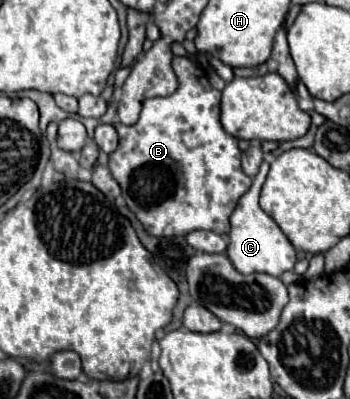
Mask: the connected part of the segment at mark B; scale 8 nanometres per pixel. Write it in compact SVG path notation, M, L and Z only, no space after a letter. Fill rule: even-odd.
M174 57L172 69L178 77L178 89L166 97L146 99L140 119L134 125L114 121L120 145L110 153L110 171L122 189L128 209L152 237L184 237L190 231L206 229L218 235L230 231L230 215L238 199L250 189L252 179L242 171L238 139L224 131L220 123L220 91L214 89L205 70L188 57Z

